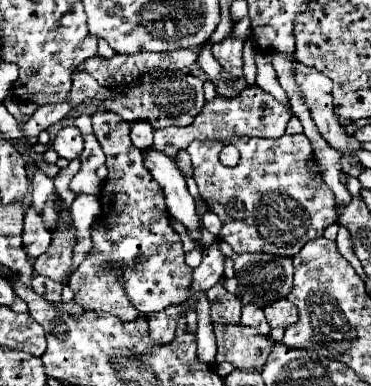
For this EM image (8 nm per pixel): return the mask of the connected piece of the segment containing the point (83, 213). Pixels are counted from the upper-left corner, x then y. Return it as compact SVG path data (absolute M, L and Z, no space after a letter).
M79 195L71 205L73 223L77 225L77 231L79 231L79 241L75 247L75 265L77 267L85 259L85 255L91 247L89 245L89 225L95 223L95 219L99 217L99 211L101 211L101 205L99 205L97 195Z

